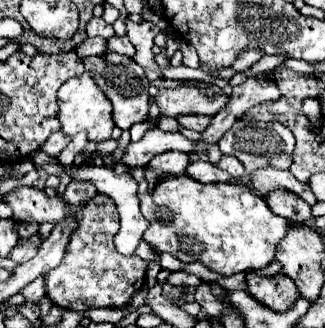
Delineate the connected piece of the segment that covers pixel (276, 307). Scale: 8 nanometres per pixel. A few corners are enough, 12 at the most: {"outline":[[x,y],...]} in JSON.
{"outline":[[248,272],[248,294],[274,312],[300,298],[284,274]]}

